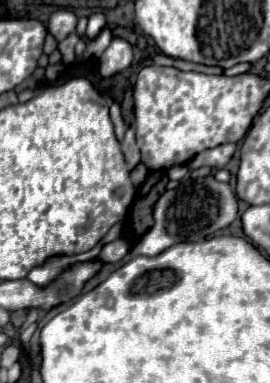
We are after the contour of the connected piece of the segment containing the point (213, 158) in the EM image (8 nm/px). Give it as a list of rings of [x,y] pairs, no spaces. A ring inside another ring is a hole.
[[[223,143],[223,145],[219,145],[219,147],[205,149],[205,151],[197,153],[197,155],[187,163],[187,167],[199,169],[199,167],[203,167],[203,165],[209,165],[209,167],[219,167],[219,169],[221,169],[221,167],[231,159],[233,151],[235,151],[235,143]]]

